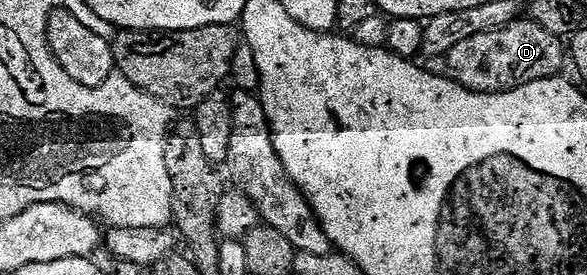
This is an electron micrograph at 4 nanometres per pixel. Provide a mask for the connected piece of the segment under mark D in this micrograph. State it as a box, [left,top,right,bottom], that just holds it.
[445,21,568,95]

